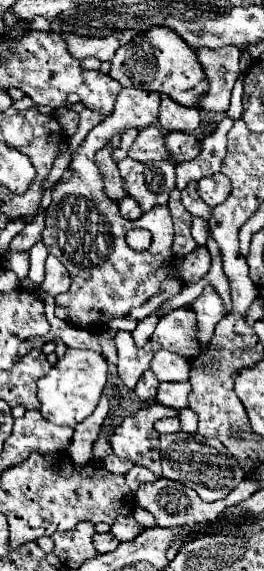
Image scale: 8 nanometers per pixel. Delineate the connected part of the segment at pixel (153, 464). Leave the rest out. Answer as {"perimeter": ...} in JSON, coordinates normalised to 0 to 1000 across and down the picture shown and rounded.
{"perimeter":[[[598,704],[523,718],[500,729],[477,729],[417,764],[417,781],[439,799],[485,802],[508,813],[553,816],[583,830],[614,830],[606,820],[606,778],[583,753],[583,739],[636,729],[674,729],[682,718],[629,715]]]}

